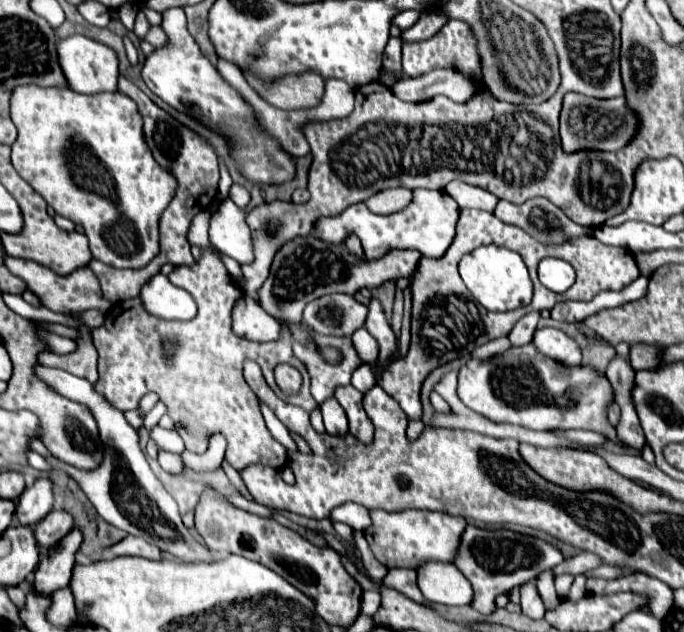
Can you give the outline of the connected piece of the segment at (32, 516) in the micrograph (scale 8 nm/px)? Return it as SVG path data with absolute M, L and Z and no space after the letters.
M41 477L21 493L15 519L21 525L33 527L51 509L53 509L53 481L47 477Z

